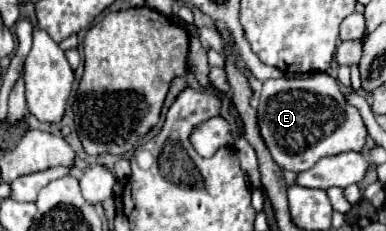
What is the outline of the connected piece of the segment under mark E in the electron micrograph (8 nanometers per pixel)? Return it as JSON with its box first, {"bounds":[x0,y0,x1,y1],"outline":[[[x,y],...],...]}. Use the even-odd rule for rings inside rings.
{"bounds":[258,73,368,173],"outline":[[[326,73],[266,79],[258,103],[258,127],[276,165],[292,173],[312,169],[322,157],[362,151],[368,135],[360,113],[346,103],[338,81]]]}

